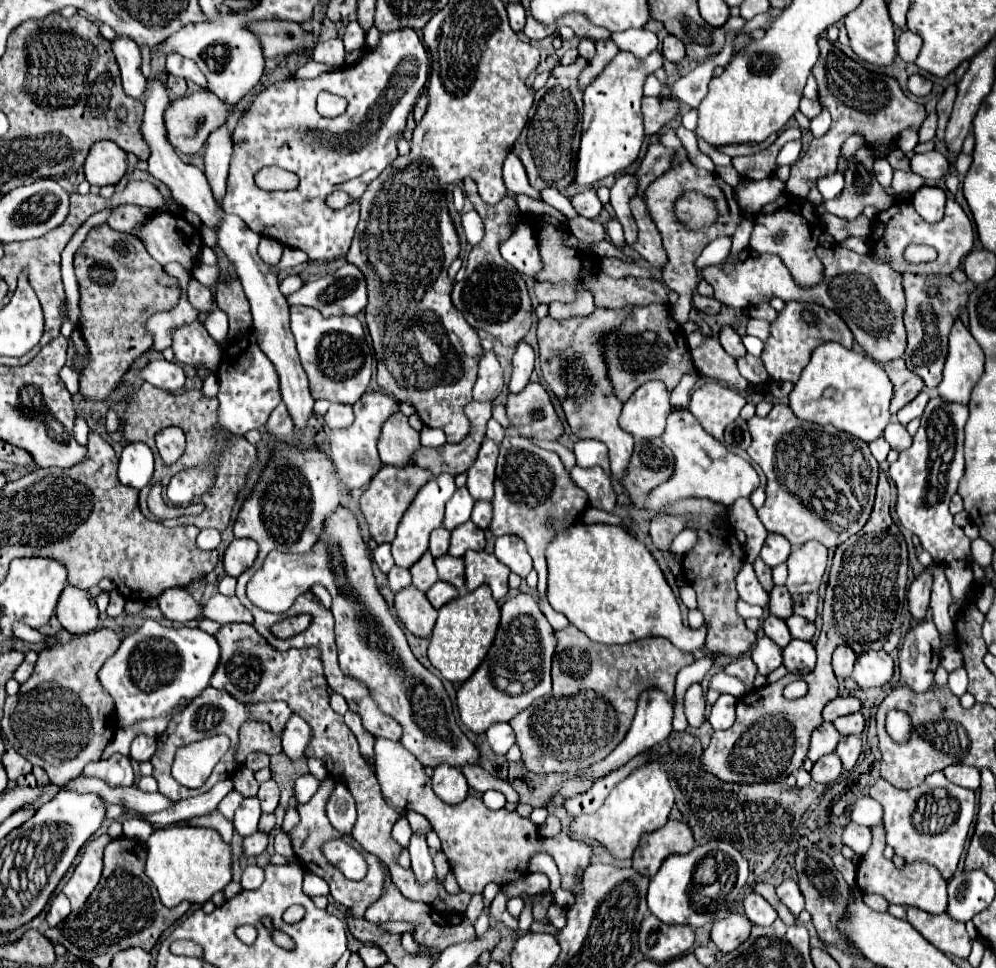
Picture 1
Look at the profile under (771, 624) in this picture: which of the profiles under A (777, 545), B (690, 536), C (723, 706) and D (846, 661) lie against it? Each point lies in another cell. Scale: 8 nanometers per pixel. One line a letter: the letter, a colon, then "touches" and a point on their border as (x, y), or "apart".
A: apart
B: apart
C: apart
D: apart

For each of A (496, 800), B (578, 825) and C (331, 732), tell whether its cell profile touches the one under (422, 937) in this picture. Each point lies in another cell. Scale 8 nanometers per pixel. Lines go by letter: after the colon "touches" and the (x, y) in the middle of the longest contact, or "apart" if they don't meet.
A: apart
B: apart
C: touches (399, 889)

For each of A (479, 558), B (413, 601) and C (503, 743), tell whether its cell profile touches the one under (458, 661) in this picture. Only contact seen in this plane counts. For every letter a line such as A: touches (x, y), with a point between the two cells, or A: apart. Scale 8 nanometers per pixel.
A: touches (488, 587)
B: touches (434, 624)
C: apart

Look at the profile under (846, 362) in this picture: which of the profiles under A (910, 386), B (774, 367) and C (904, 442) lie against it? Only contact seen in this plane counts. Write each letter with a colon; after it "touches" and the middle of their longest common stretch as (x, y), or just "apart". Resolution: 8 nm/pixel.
A: touches (890, 403)
B: touches (814, 349)
C: touches (886, 426)

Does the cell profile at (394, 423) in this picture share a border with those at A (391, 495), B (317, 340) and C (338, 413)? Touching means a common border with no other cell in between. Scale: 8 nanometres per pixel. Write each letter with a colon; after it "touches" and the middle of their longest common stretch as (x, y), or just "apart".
A: touches (396, 466)
B: apart
C: apart

